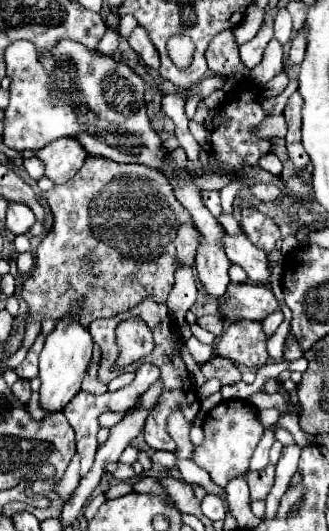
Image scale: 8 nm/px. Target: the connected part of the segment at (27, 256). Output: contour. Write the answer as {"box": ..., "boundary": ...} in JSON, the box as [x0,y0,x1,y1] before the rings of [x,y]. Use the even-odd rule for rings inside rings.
{"box":[17,251,35,275],"boundary":[[[27,251],[27,253],[19,253],[17,255],[17,269],[21,275],[29,275],[34,268],[35,261],[33,255]]]}

